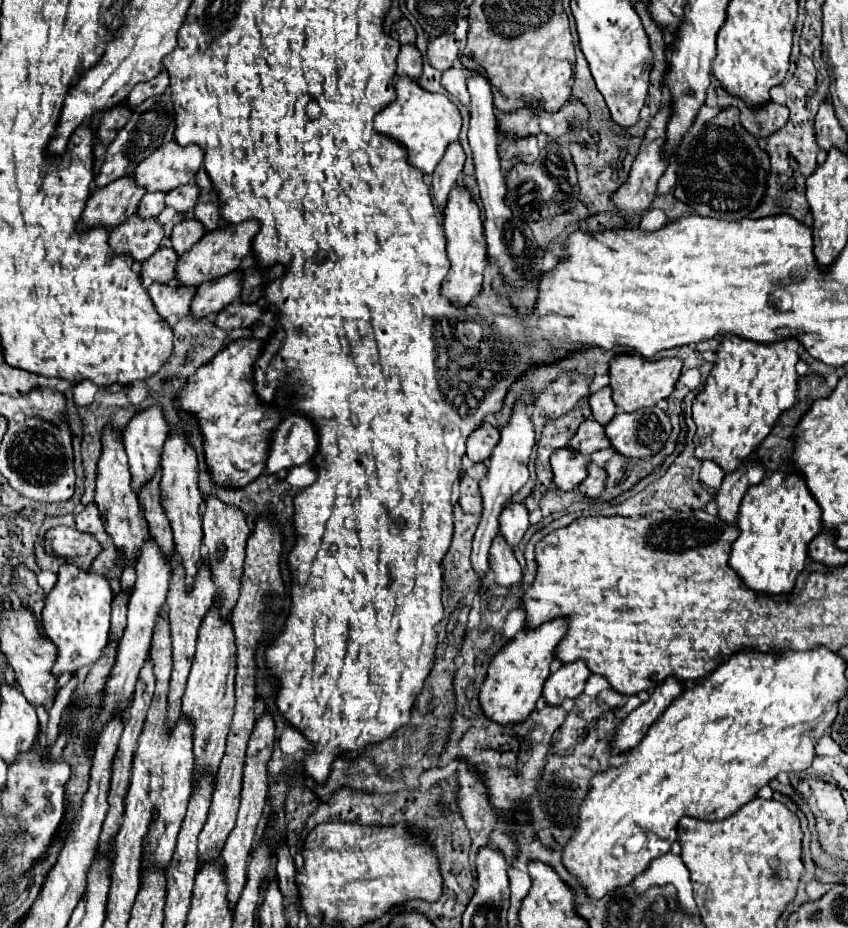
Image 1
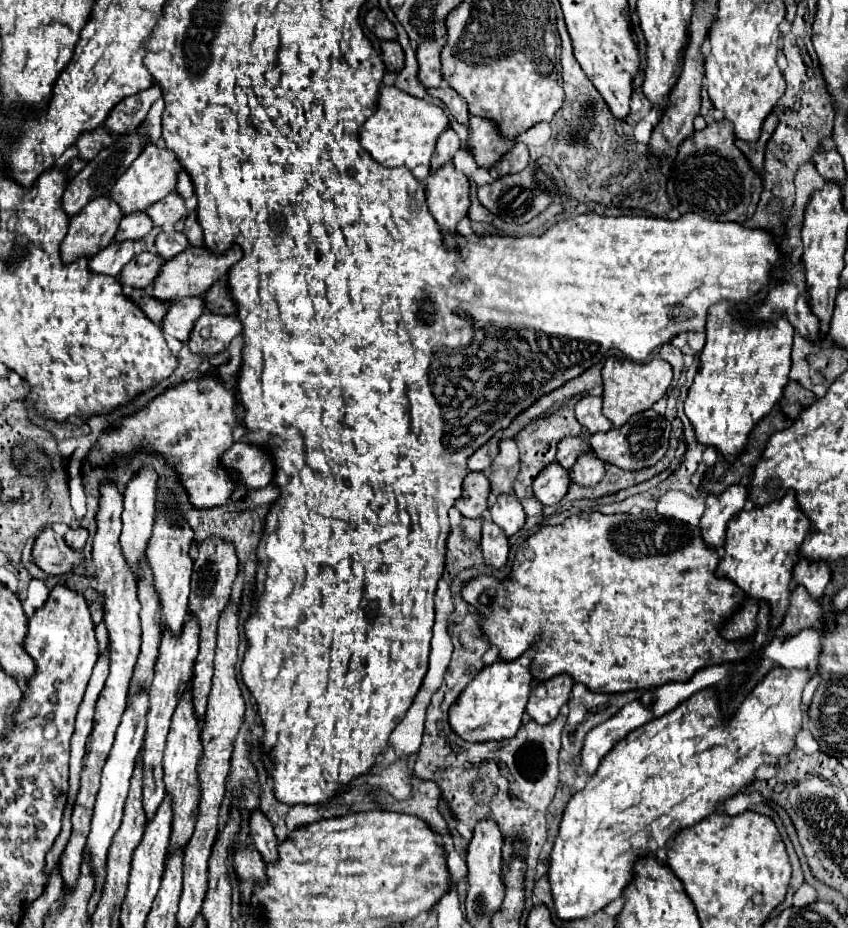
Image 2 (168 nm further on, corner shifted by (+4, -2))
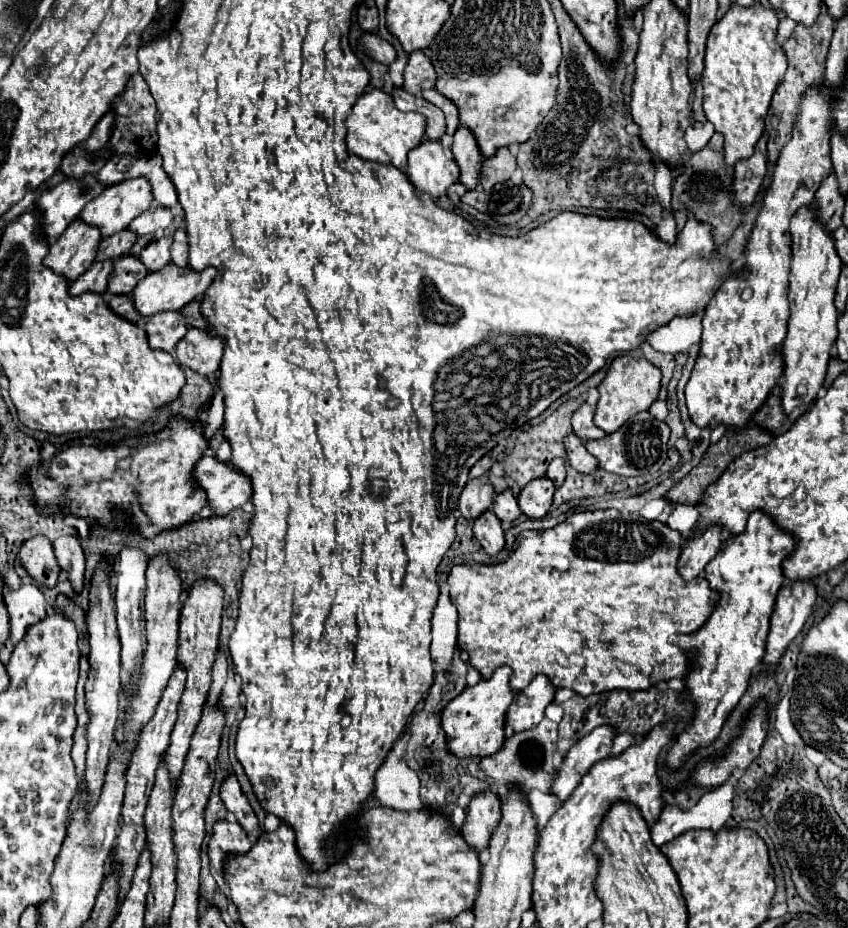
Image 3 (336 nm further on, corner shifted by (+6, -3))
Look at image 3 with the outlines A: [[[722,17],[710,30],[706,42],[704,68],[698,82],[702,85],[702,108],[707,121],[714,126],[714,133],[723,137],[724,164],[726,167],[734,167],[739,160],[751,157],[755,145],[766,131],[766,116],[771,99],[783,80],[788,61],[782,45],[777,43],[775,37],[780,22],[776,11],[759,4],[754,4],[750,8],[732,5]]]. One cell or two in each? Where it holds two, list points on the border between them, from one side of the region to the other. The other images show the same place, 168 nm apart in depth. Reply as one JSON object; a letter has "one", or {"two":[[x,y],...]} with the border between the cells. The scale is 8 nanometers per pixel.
{"A":"one"}

